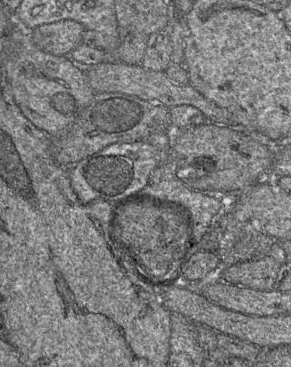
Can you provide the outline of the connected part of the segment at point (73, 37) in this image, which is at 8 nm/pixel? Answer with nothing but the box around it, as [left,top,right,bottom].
[31,19,85,56]

